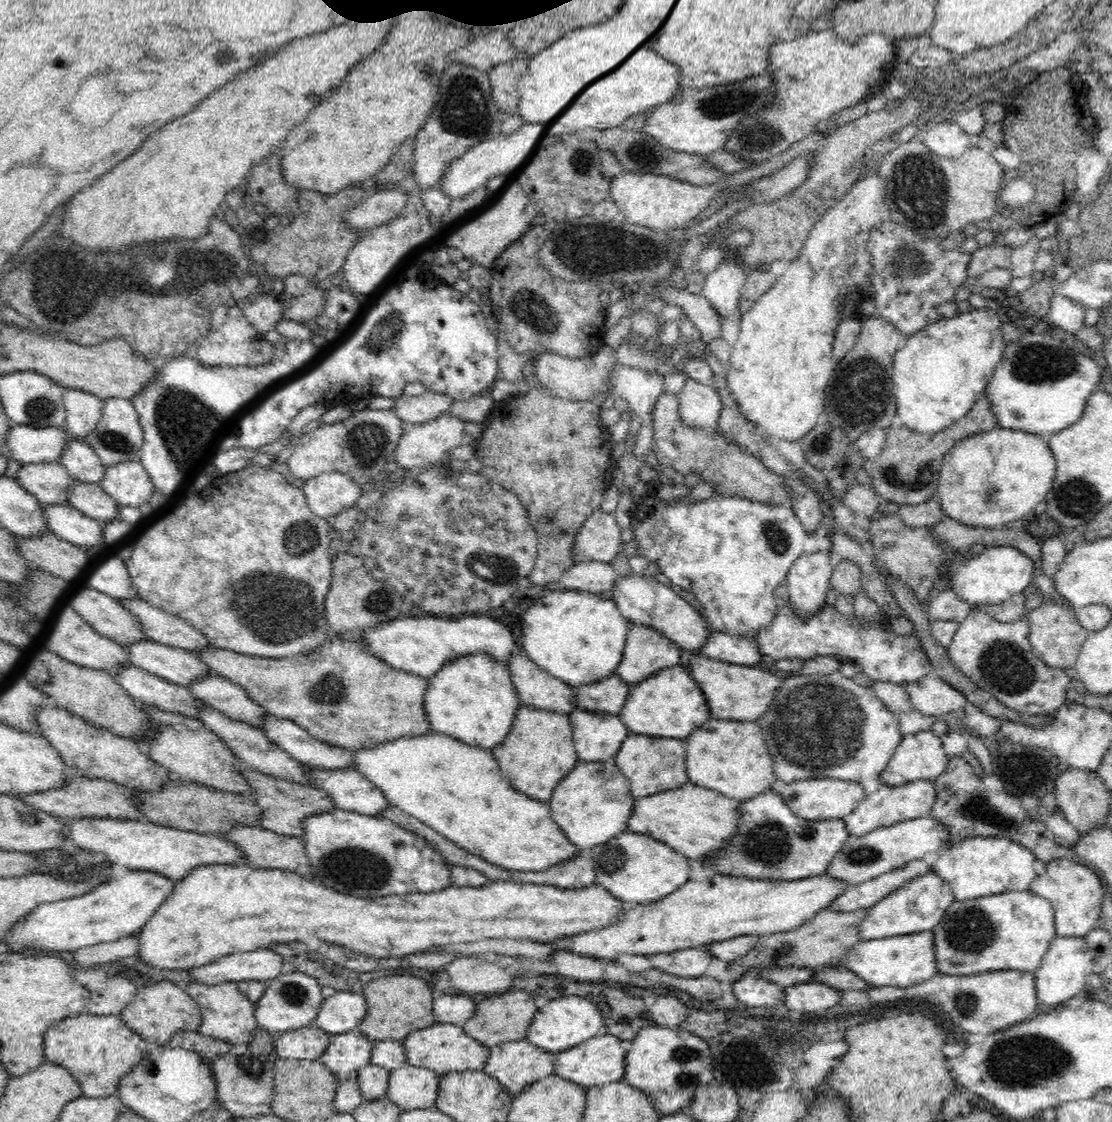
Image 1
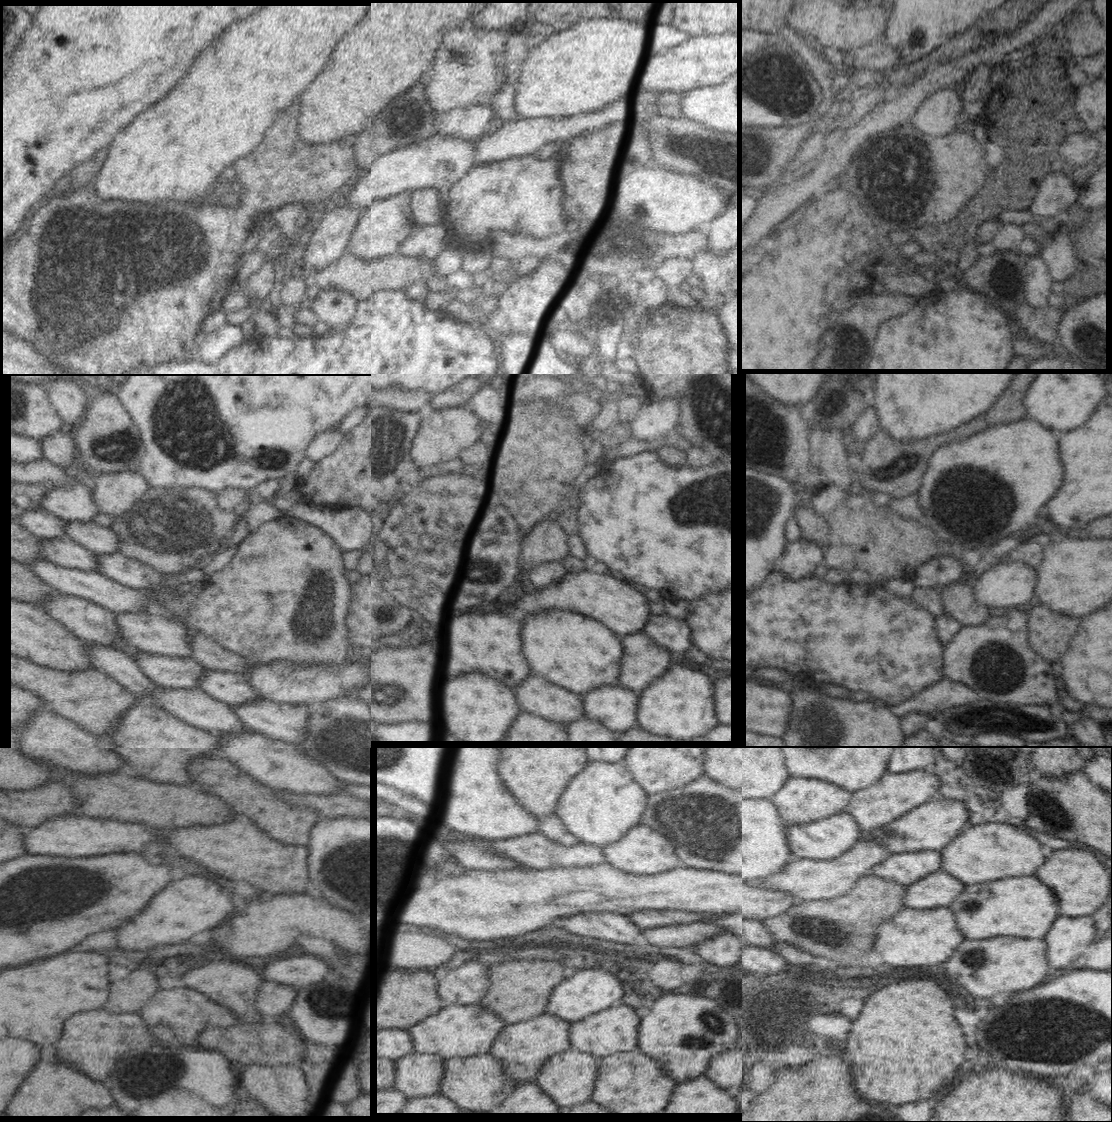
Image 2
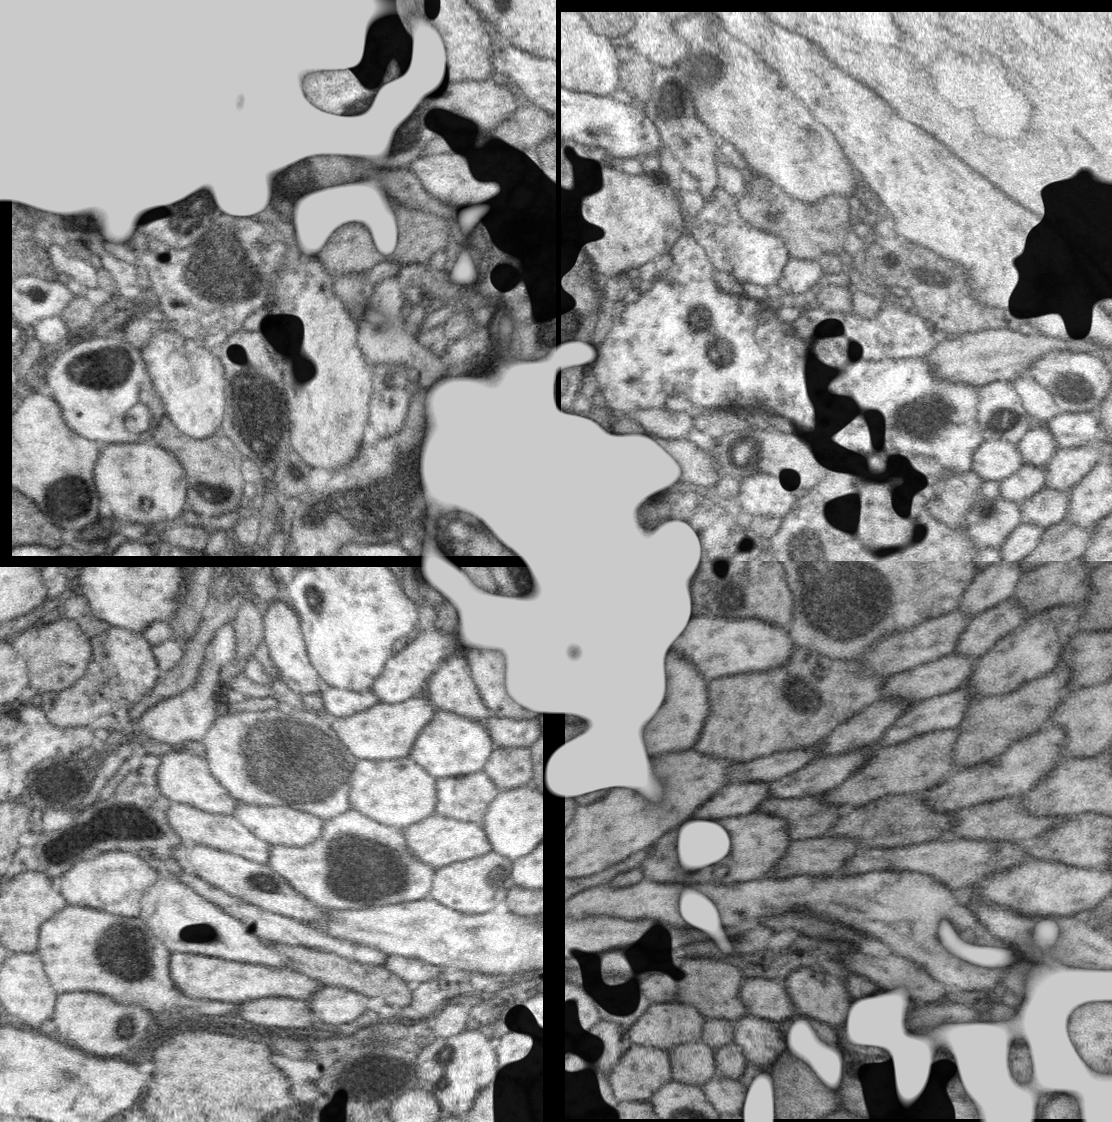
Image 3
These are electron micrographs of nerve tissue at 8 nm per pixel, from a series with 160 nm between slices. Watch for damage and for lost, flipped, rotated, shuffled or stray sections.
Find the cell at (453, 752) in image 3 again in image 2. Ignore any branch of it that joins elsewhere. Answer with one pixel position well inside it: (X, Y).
(679, 706)

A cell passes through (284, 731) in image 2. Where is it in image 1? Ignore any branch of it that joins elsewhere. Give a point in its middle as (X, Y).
(296, 742)

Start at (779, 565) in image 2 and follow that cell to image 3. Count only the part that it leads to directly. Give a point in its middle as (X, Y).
(284, 636)

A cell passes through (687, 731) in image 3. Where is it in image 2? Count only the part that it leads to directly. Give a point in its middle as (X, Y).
(477, 709)

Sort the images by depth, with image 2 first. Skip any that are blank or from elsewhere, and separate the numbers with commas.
2, 1, 3

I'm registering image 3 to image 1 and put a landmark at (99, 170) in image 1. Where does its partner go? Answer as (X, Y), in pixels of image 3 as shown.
(1002, 177)

